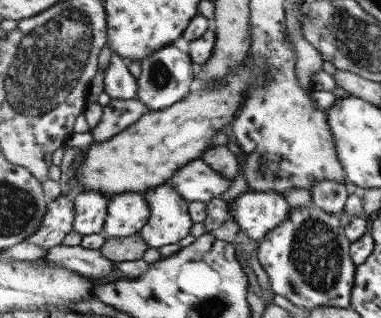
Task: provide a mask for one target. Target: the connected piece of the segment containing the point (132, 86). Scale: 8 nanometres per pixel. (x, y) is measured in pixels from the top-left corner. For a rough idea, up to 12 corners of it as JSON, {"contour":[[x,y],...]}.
{"contour":[[113,54],[105,74],[105,93],[136,99],[138,79],[126,60]]}

